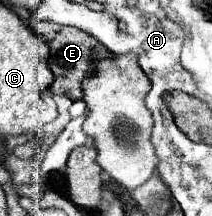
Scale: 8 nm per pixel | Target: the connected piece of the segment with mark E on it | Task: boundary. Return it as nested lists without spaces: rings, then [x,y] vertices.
[[[31,19],[31,27],[49,43],[51,47],[51,55],[49,55],[49,69],[55,75],[55,81],[51,85],[51,91],[57,95],[65,95],[71,101],[77,101],[83,97],[81,93],[81,81],[85,79],[87,71],[91,69],[95,59],[103,59],[109,57],[111,51],[107,51],[97,39],[93,39],[91,35],[87,35],[85,31],[77,29],[77,27],[65,27],[65,25],[55,25],[55,23],[47,23],[41,19]]]

